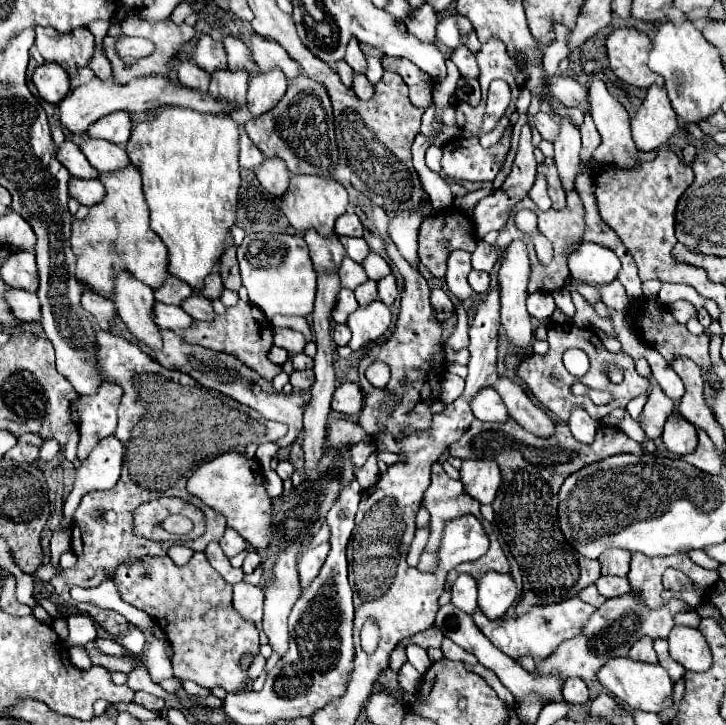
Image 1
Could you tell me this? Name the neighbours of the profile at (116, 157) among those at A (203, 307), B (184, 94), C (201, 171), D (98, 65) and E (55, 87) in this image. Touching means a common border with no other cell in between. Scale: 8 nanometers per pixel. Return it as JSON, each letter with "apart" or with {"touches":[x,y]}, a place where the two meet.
{"A":"apart","B":{"touches":[76,133]},"C":{"touches":[127,155]},"D":"apart","E":"apart"}

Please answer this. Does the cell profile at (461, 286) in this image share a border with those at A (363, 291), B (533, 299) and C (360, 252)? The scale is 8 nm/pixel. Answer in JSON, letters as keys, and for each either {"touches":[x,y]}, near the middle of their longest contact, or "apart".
{"A":"apart","B":"apart","C":"apart"}

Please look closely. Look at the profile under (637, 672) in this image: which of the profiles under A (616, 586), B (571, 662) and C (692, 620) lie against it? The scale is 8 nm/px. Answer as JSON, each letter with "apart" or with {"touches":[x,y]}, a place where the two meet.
{"A":"apart","B":{"touches":[606,661]},"C":"apart"}

